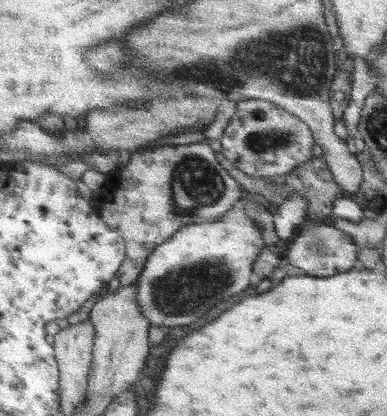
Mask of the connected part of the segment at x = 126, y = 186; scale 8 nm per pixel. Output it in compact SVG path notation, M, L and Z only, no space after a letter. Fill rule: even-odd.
M201 142L160 146L145 153L134 153L126 167L113 168L105 174L105 177L104 187L98 194L103 202L99 215L109 227L115 227L118 233L125 237L127 258L121 271L117 273L117 278L124 287L139 281L149 257L153 255L158 245L169 240L186 226L218 220L232 209L232 205L245 193L233 177L226 173L226 169L220 167L220 163L214 157L214 151L208 144Z

